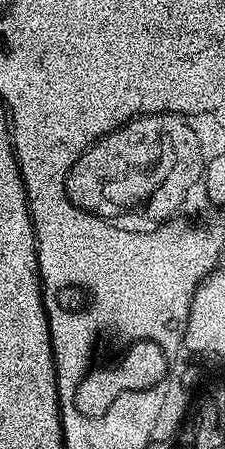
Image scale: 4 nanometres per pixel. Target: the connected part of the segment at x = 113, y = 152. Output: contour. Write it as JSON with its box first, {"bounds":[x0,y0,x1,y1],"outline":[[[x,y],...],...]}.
{"bounds":[65,112,193,218],"outline":[[[160,112],[157,115],[139,116],[138,119],[129,121],[128,124],[122,124],[120,128],[114,128],[111,132],[104,134],[100,140],[96,140],[95,143],[90,144],[90,146],[88,146],[88,148],[86,148],[86,150],[84,150],[84,152],[82,152],[77,158],[77,162],[71,165],[71,169],[69,170],[69,174],[65,181],[67,185],[67,197],[81,210],[91,212],[95,216],[101,216],[104,218],[119,218],[115,216],[136,216],[136,218],[142,218],[145,213],[147,213],[147,202],[151,202],[151,196],[147,196],[147,184],[149,184],[149,182],[153,184],[153,180],[155,180],[155,176],[149,176],[149,160],[151,160],[151,156],[153,156],[155,152],[165,152],[167,146],[181,146],[181,142],[193,142],[193,134],[189,136],[185,128],[187,128],[187,126],[181,122],[181,114],[175,112]]]}

